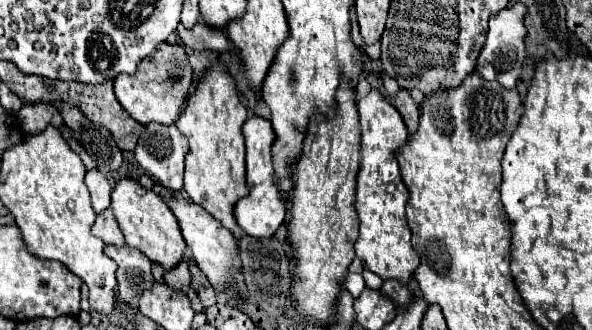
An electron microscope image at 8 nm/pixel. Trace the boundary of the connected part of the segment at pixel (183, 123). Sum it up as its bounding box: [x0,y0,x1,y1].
[175,64,249,240]

